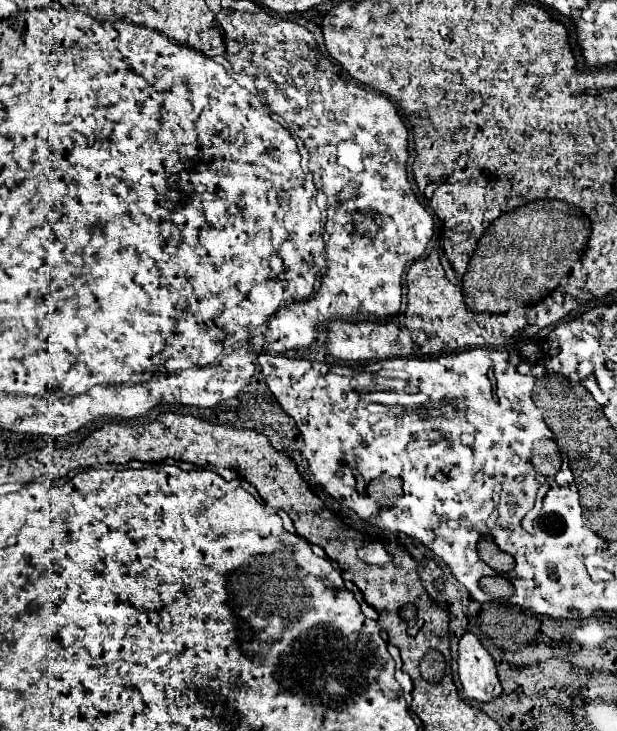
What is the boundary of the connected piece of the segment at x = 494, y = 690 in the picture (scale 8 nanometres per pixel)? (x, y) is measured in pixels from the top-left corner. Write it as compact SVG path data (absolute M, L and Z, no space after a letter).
M464 633L458 649L458 673L464 695L476 701L492 701L502 693L492 655L474 633Z

